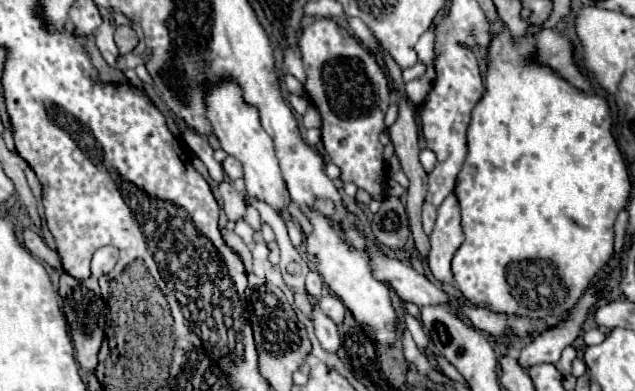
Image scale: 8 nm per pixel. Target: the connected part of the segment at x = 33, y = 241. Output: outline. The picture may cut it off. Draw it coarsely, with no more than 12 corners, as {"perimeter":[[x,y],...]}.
{"perimeter":[[22,230],[22,244],[32,256],[62,268],[50,250],[34,230]]}

